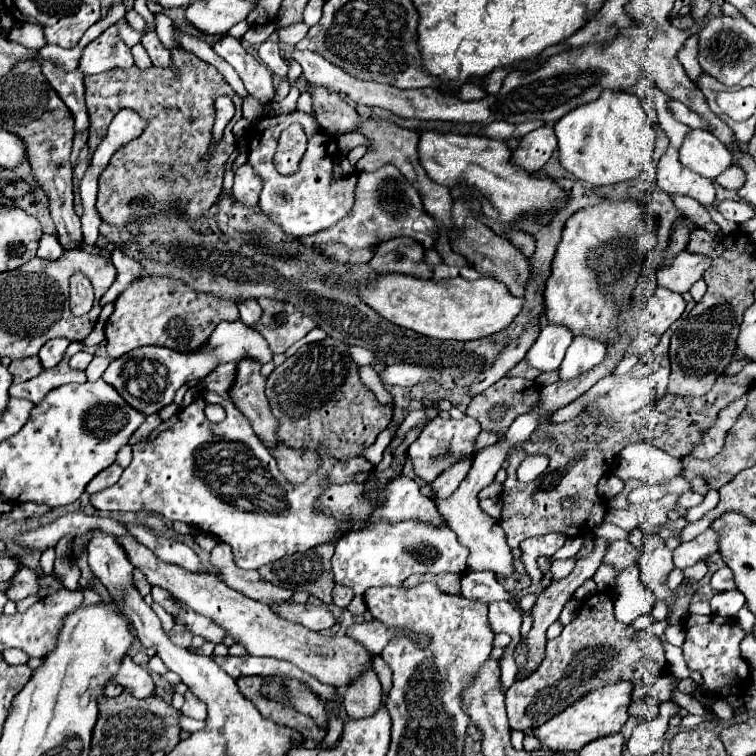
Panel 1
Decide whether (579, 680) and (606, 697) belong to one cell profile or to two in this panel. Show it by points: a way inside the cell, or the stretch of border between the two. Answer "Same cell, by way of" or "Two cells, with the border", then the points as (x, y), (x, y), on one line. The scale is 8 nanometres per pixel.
Two cells, with the border (558, 714), (567, 710), (586, 694), (606, 686), (611, 686), (613, 683), (620, 682), (620, 680), (632, 683), (631, 697), (633, 701)

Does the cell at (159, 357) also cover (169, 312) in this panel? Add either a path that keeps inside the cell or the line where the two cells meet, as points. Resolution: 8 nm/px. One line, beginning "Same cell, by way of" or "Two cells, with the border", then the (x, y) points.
Two cells, with the border (120, 358), (120, 356), (144, 346), (163, 346), (176, 350), (176, 352), (185, 353), (195, 352), (202, 347)

